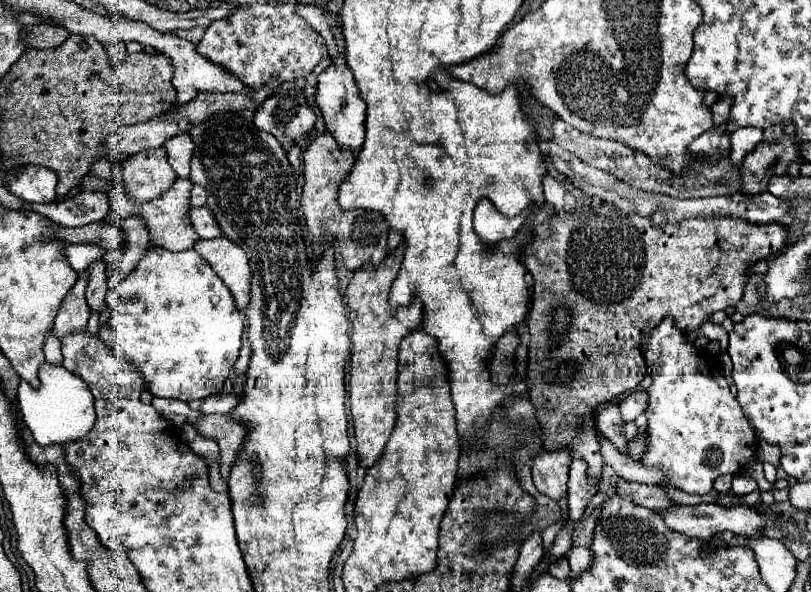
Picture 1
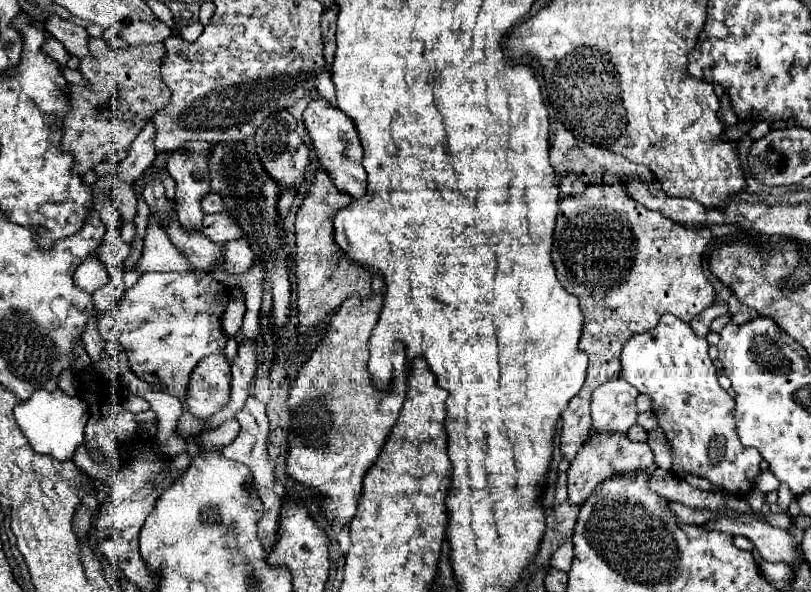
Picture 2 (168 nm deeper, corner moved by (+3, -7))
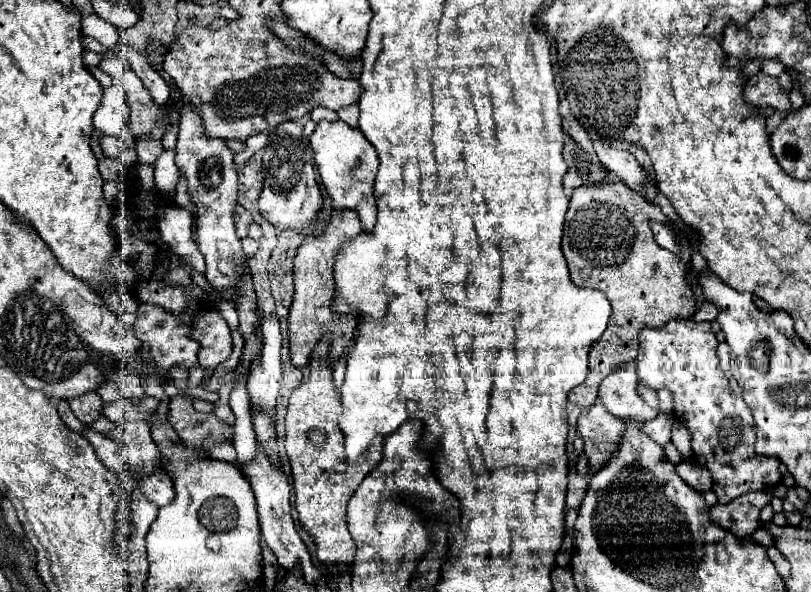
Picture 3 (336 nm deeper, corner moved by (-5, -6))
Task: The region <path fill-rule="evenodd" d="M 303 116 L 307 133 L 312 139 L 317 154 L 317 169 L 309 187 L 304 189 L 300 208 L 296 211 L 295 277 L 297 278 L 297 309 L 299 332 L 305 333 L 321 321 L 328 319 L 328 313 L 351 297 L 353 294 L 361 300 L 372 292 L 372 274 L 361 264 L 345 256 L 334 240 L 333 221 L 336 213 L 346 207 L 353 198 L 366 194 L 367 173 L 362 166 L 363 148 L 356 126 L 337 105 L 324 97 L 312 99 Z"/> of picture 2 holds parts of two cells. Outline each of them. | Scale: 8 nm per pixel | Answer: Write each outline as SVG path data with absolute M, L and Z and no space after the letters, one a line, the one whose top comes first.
M324 97L312 99L307 106L303 113L303 122L316 150L317 163L332 177L337 189L349 193L353 198L364 196L367 189L367 173L362 166L363 148L356 126L337 105L328 102Z
M317 163L315 173L312 183L303 191L304 199L296 211L294 223L296 238L292 258L296 266L295 277L298 284L297 318L300 333L305 333L321 321L326 321L327 314L339 308L347 297L357 294L363 300L373 293L372 274L361 268L361 264L347 258L334 240L333 221L336 213L346 207L353 197L334 186L332 177L321 168L321 164Z

